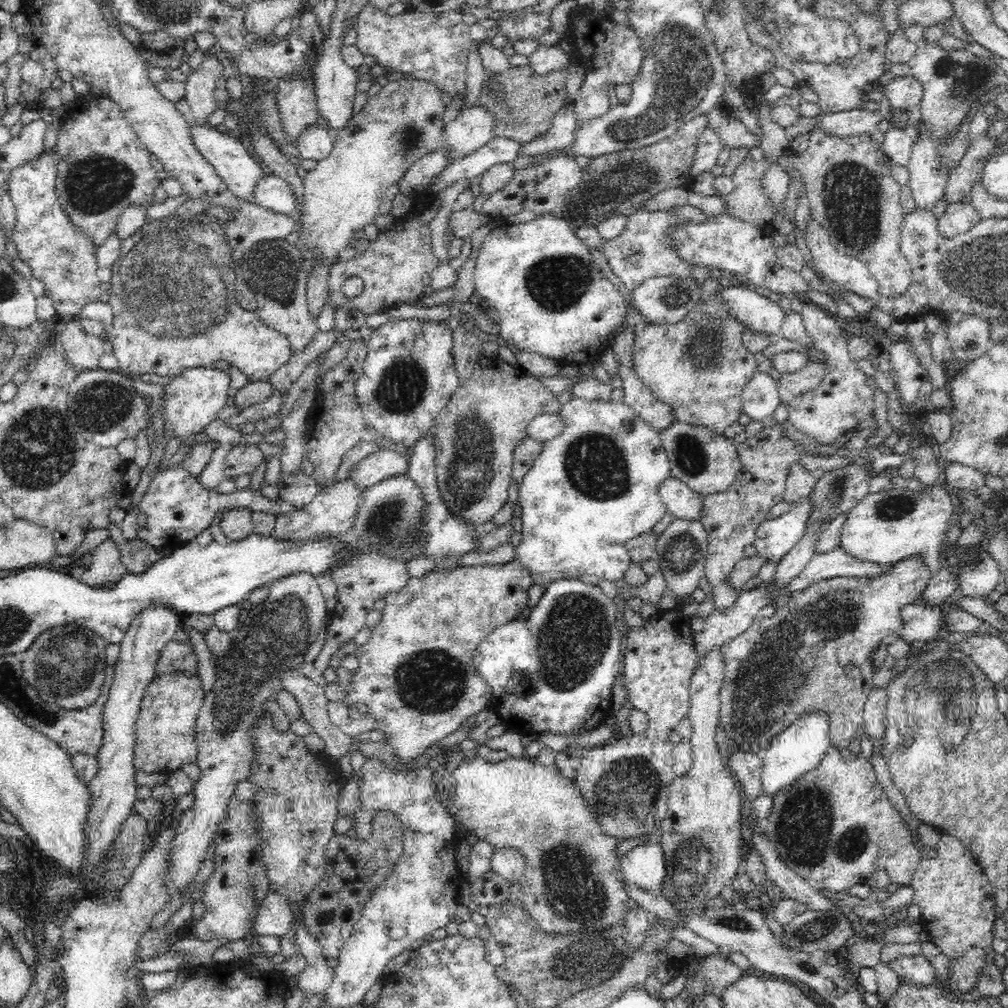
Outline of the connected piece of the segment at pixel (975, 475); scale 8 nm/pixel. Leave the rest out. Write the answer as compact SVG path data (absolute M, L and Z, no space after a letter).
M946 464L944 466L946 482L953 491L958 489L972 490L974 493L979 491L979 499L983 500L986 506L992 506L992 498L994 493L992 489L986 485L984 475L977 470L969 469L967 466Z

